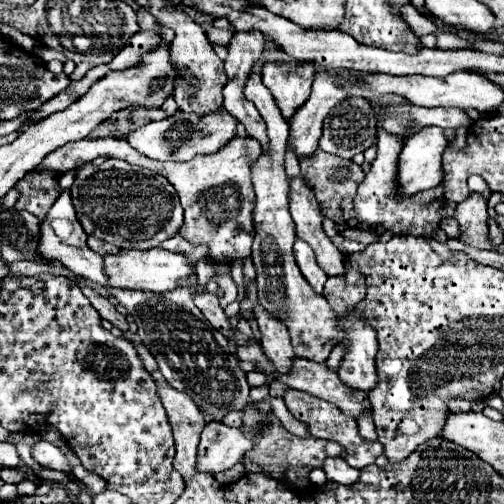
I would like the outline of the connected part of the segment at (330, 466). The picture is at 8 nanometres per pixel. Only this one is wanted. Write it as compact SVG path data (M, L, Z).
M328 457L328 461L324 461L322 465L322 471L326 473L328 481L336 481L340 485L352 485L360 477L360 471L350 467L342 457Z

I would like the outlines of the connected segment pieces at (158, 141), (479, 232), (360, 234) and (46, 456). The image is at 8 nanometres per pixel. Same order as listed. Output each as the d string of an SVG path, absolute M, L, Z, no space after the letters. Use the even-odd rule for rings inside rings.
M220 109L218 113L210 113L204 117L192 113L188 119L186 119L186 113L178 111L174 117L152 121L132 131L126 137L126 141L142 155L156 159L156 161L190 161L198 153L204 153L204 155L216 153L222 145L226 145L236 135L236 123L238 121L226 109Z
M472 193L466 201L462 201L456 211L454 219L460 223L460 241L472 245L476 249L494 249L488 239L488 205L482 195Z
M344 229L340 231L342 237L346 239L354 239L354 241L360 241L364 245L370 245L370 243L376 243L378 241L378 233L376 231L370 231L370 229Z
M38 441L32 447L32 457L44 467L50 467L50 469L56 469L56 471L64 471L64 473L72 473L72 467L70 467L68 459L64 457L64 453L56 445L52 445L48 441Z

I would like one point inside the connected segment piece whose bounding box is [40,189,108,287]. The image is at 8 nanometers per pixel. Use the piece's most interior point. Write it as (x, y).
(62, 238)

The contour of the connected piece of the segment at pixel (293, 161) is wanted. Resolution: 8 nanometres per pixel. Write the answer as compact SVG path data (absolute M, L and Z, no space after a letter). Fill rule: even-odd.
M286 151L285 171L289 178L300 177L309 186L309 188L311 188L309 182L304 177L302 177L298 158L296 157L296 155L294 155L294 153L292 153L292 151Z

